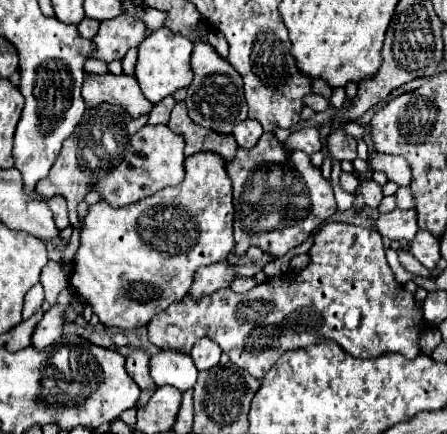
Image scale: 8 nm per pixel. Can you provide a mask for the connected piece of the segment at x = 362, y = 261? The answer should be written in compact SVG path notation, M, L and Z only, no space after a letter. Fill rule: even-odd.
M328 222L314 240L310 264L298 274L286 272L268 278L246 294L224 288L200 300L184 296L152 318L148 338L162 350L190 352L198 338L208 336L230 356L232 364L256 378L264 378L286 350L310 346L318 342L318 334L338 342L356 358L400 352L412 360L420 354L420 334L424 328L422 302L396 282L384 258L380 234L356 224ZM350 308L362 312L360 326L354 330L344 326L344 314Z

